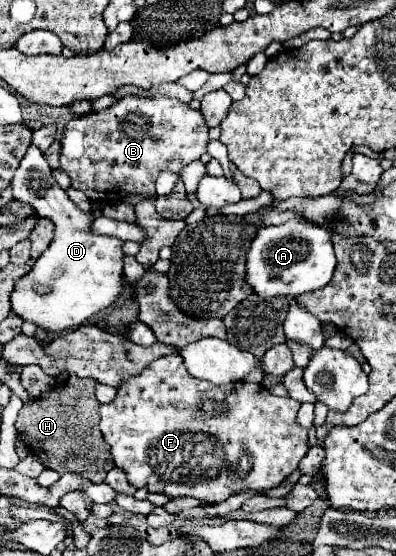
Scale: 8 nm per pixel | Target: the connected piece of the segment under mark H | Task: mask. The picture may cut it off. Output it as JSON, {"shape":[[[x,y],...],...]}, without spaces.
{"shape":[[[69,376],[67,384],[55,386],[49,396],[25,404],[17,416],[17,432],[27,436],[29,450],[43,462],[45,468],[57,472],[79,472],[91,482],[103,482],[113,468],[113,458],[99,430],[99,400],[95,398],[95,380]]]}

